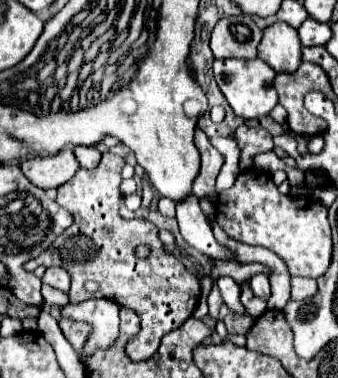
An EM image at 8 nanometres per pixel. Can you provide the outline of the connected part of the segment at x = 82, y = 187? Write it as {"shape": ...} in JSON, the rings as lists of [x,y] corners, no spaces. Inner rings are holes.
{"shape":[[[103,152],[95,170],[79,168],[69,182],[59,186],[57,202],[73,216],[73,224],[57,236],[51,248],[23,266],[27,272],[33,272],[41,264],[65,266],[71,276],[71,302],[107,298],[135,310],[141,318],[141,330],[127,344],[127,356],[141,362],[159,350],[161,338],[167,332],[179,328],[193,314],[201,288],[197,276],[191,274],[173,254],[165,252],[161,240],[157,244],[159,228],[151,220],[131,220],[139,222],[140,228],[137,228],[139,224],[131,224],[119,216],[119,184],[123,166],[125,160],[121,156]],[[141,244],[151,250],[147,258],[135,256],[135,248]]]}

